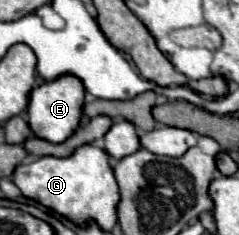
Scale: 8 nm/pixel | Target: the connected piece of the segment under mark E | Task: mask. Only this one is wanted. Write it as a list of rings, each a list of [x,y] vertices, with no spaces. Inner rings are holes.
[[[60,76],[54,82],[44,82],[30,92],[28,102],[28,124],[36,136],[48,140],[52,144],[64,142],[72,132],[78,128],[82,118],[82,104],[84,104],[84,86],[74,76]]]

